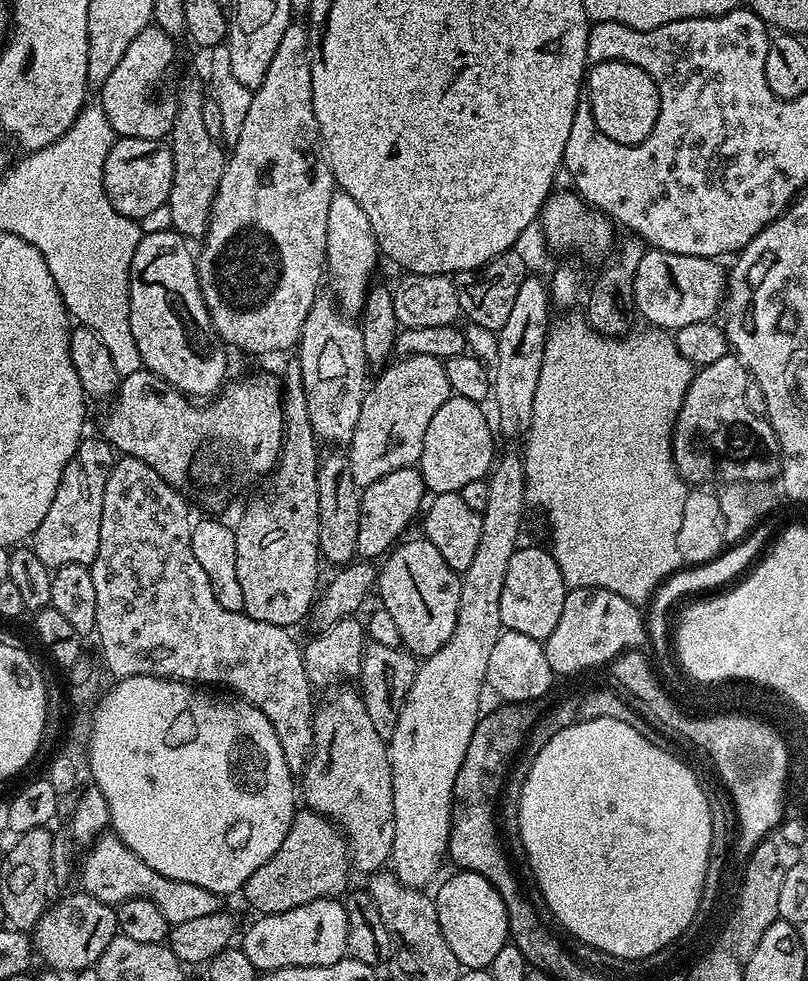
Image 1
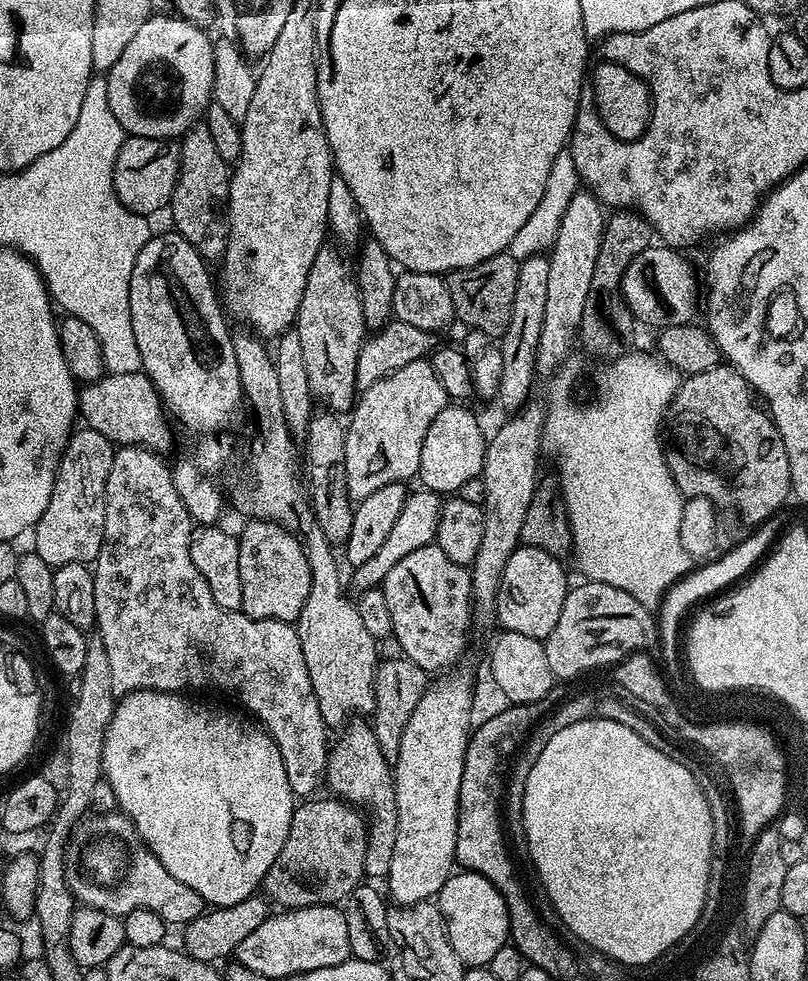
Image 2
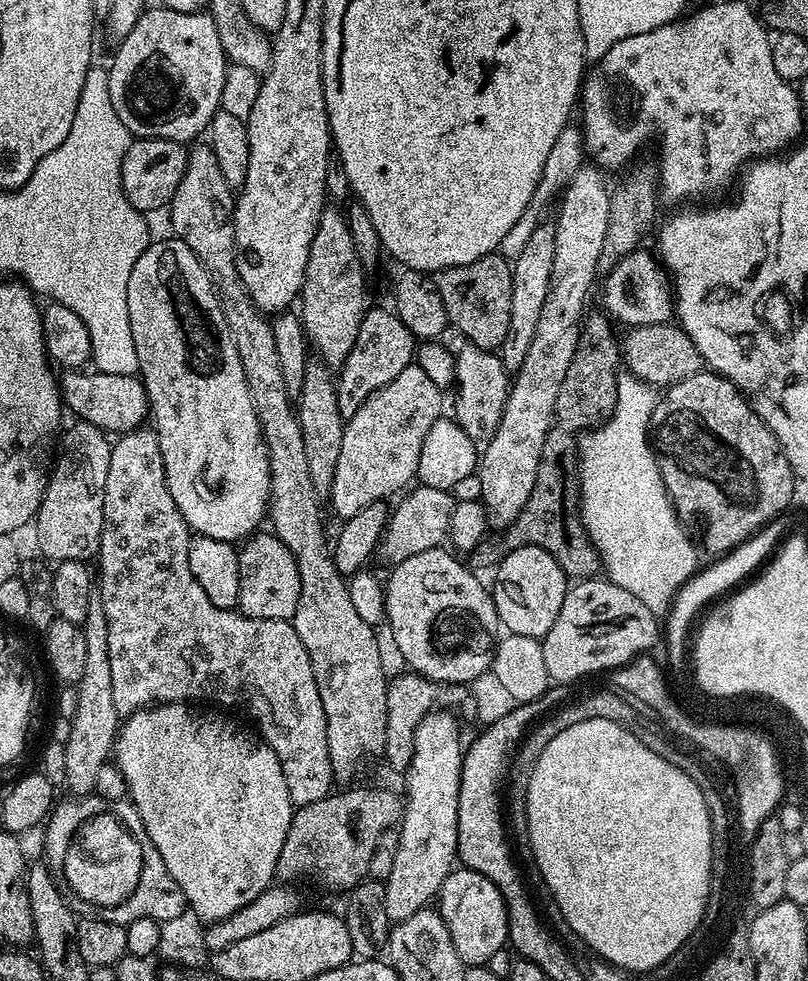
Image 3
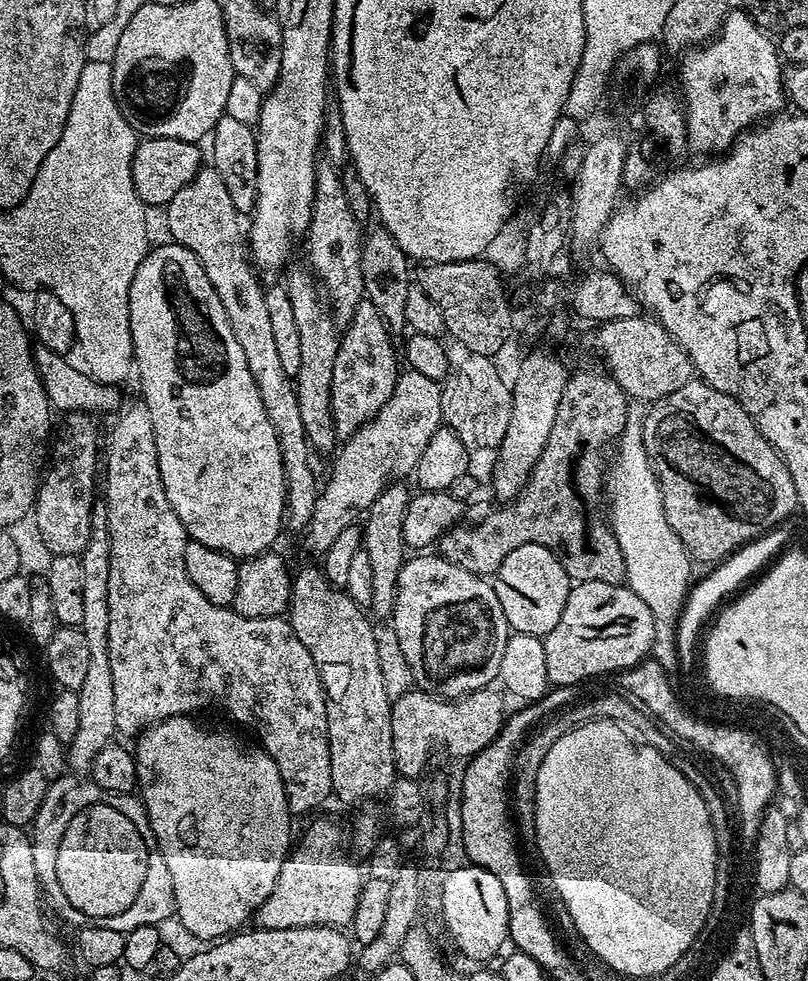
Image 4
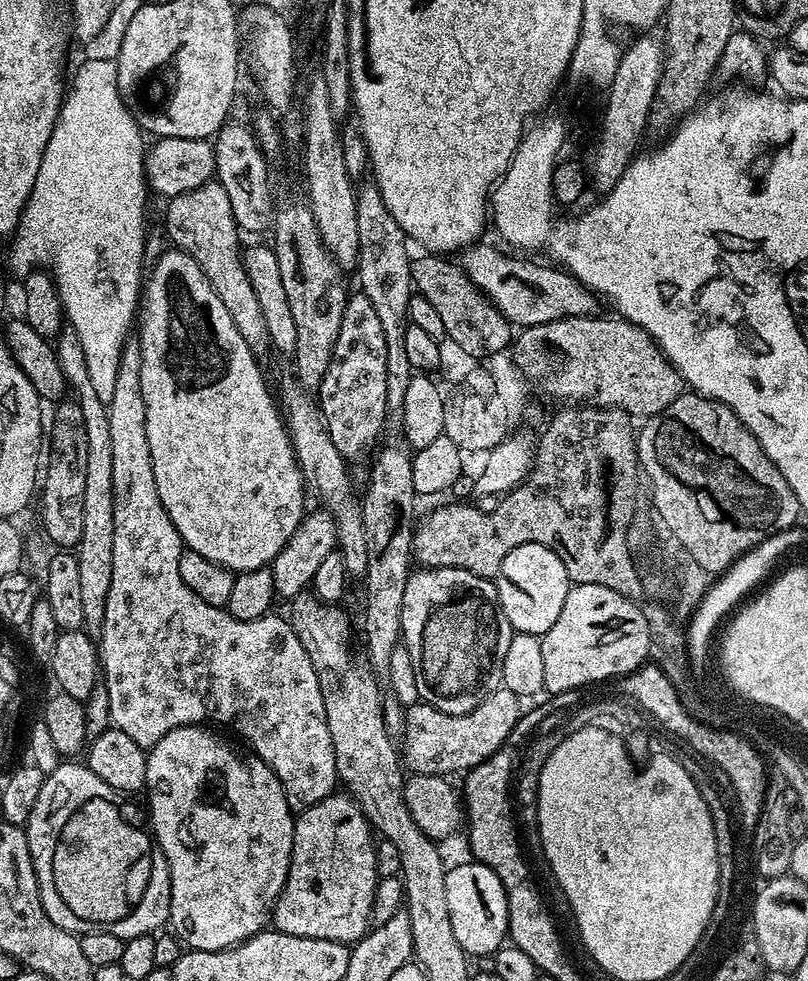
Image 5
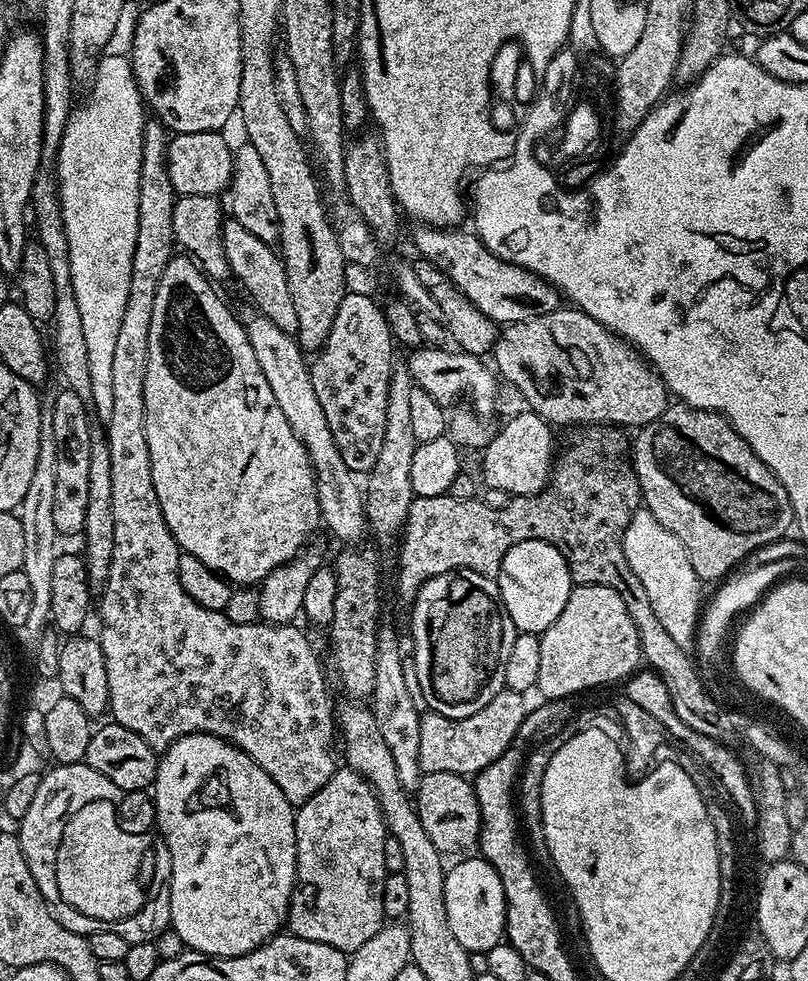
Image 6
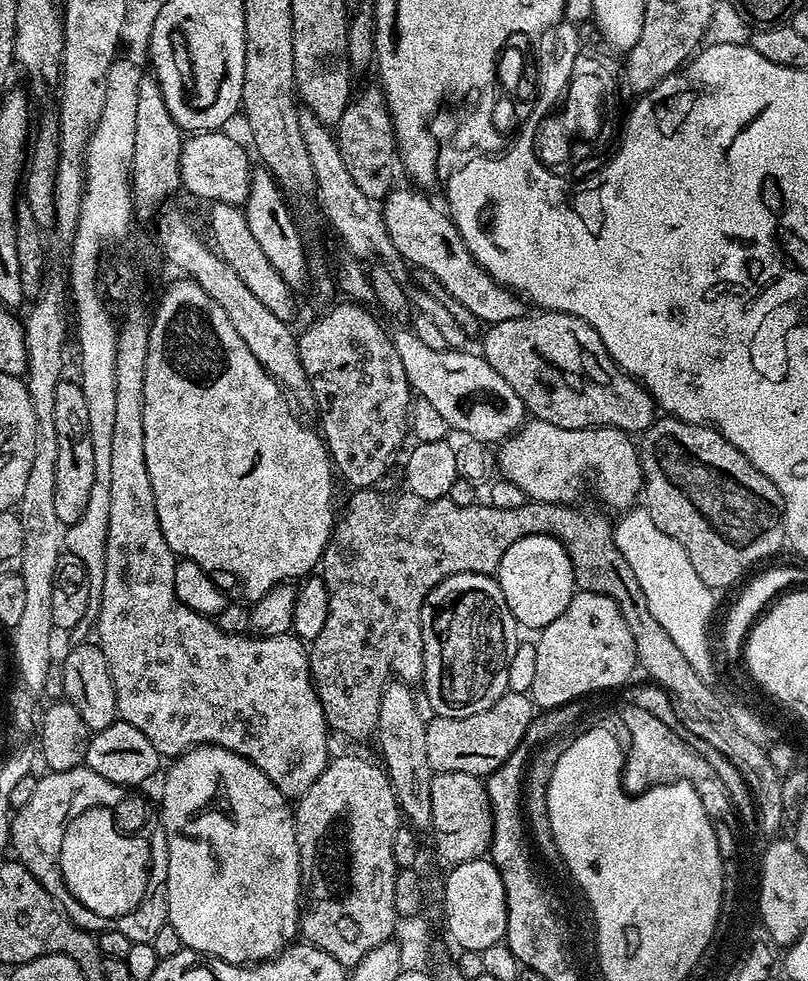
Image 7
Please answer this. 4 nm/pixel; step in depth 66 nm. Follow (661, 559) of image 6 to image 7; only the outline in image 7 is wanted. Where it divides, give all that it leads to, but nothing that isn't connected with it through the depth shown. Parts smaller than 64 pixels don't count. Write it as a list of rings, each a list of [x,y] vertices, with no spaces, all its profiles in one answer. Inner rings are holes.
[[[643,506],[633,507],[625,511],[615,521],[616,545],[622,550],[622,558],[630,562],[630,570],[634,570],[634,578],[638,578],[638,586],[642,586],[642,594],[646,594],[646,602],[662,625],[662,630],[670,634],[670,639],[678,650],[682,650],[686,662],[698,670],[705,678],[711,677],[712,652],[714,656],[714,636],[712,615],[716,612],[717,593],[698,578],[694,566],[690,566],[690,558],[686,558],[686,550],[670,538],[670,534],[662,534],[658,526],[654,526],[654,518],[650,518],[648,509]]]

